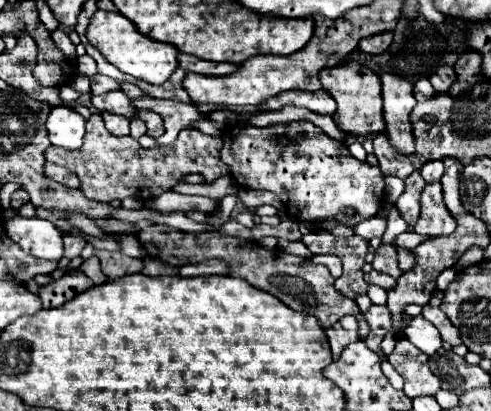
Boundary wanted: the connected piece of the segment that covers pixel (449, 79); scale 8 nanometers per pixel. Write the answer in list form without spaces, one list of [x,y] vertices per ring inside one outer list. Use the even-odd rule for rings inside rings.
[[[444,65],[444,67],[438,67],[438,69],[436,69],[436,73],[430,77],[430,83],[434,85],[436,93],[448,93],[448,89],[450,89],[452,83],[454,83],[454,79],[456,79],[454,69],[448,67],[448,65]]]

